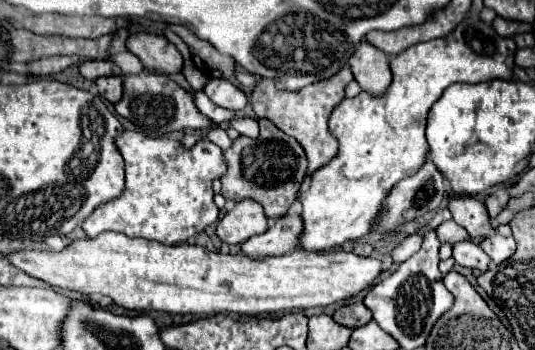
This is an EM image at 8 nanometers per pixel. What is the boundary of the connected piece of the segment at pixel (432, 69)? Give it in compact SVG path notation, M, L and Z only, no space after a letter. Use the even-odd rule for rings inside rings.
M463 21L459 23L447 37L411 45L399 55L391 57L393 81L389 89L381 97L373 97L367 91L361 91L357 97L343 99L329 119L329 129L339 141L337 157L325 167L317 169L311 177L311 187L303 195L303 235L301 247L305 251L327 251L335 245L343 245L345 241L365 237L379 213L383 211L383 201L389 191L407 175L415 173L425 157L427 157L427 115L431 105L441 97L441 93L453 83L483 83L491 79L509 79L513 75L513 55L517 45L511 37L501 37L495 29L485 21Z

